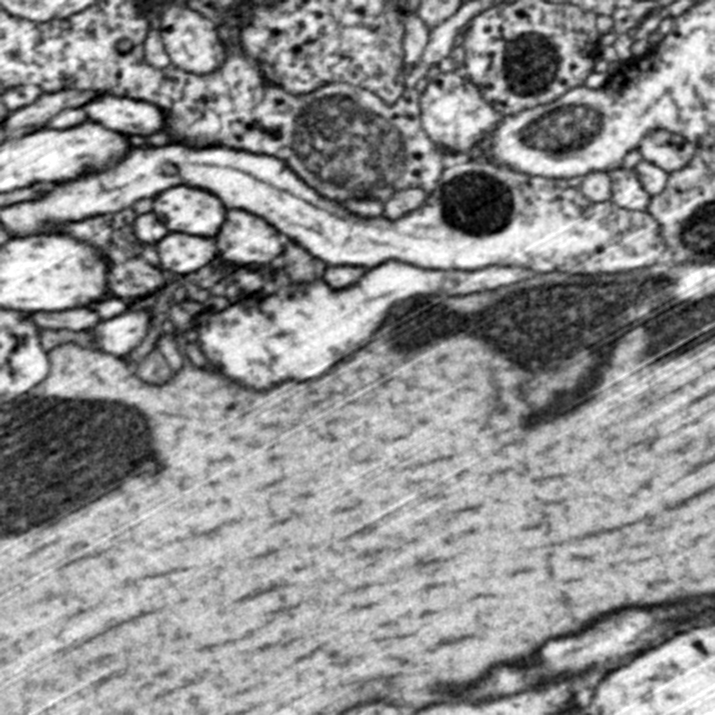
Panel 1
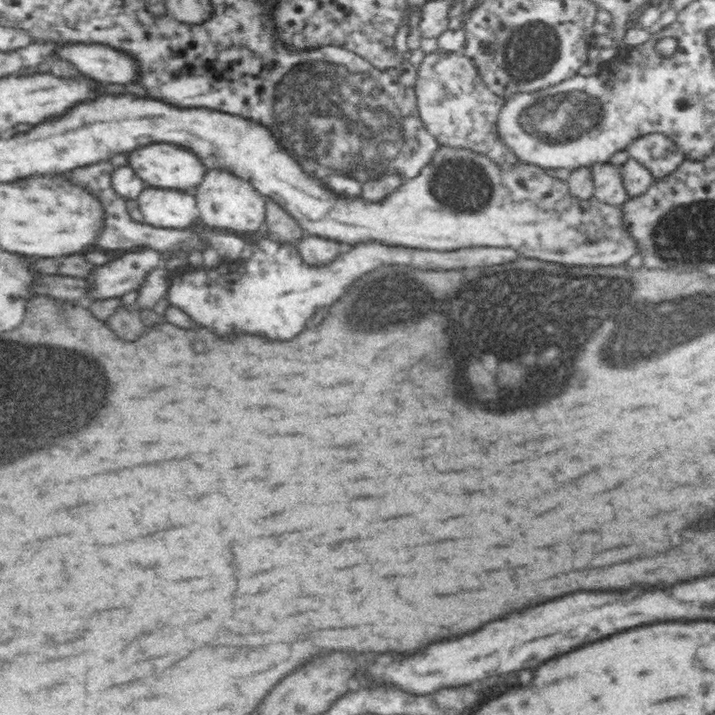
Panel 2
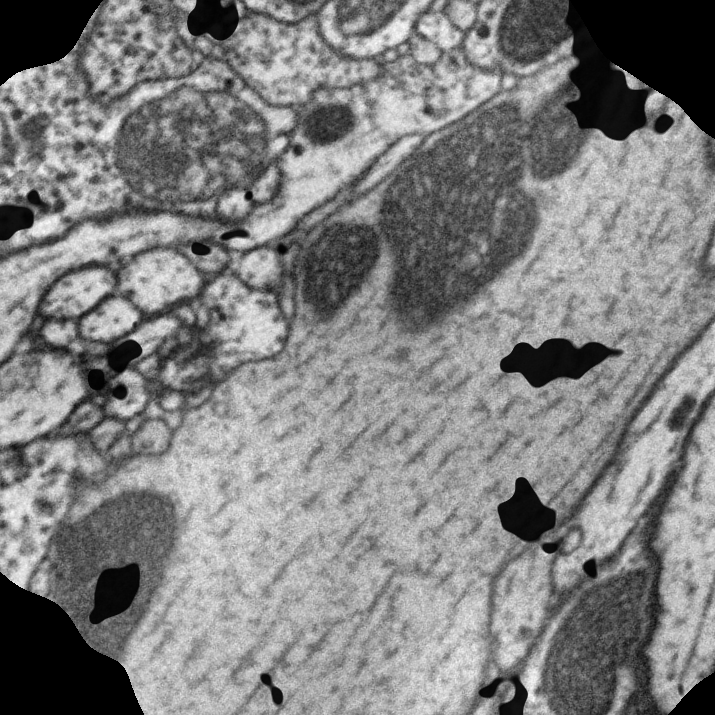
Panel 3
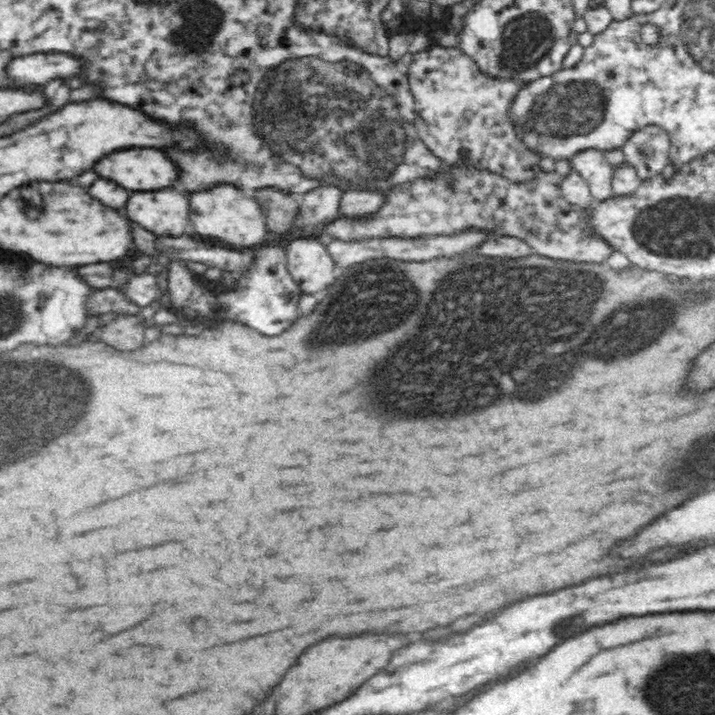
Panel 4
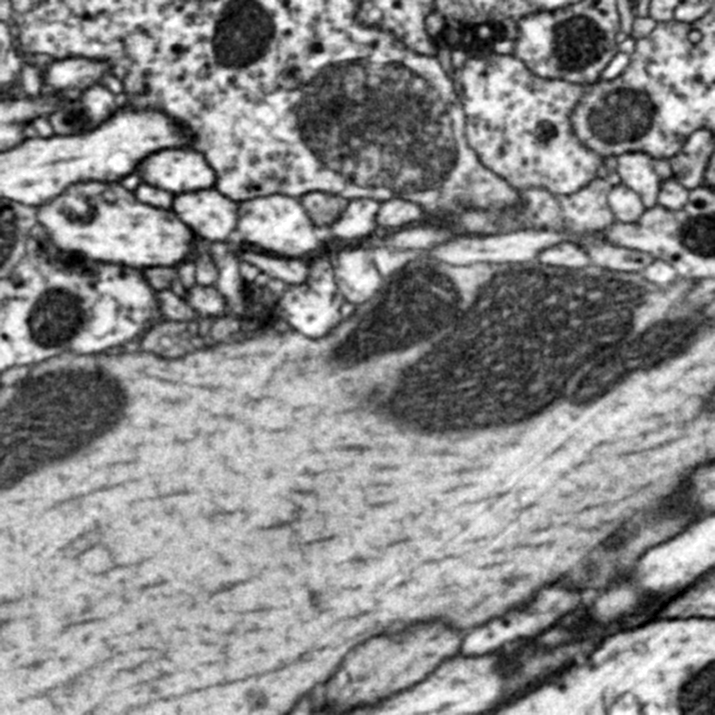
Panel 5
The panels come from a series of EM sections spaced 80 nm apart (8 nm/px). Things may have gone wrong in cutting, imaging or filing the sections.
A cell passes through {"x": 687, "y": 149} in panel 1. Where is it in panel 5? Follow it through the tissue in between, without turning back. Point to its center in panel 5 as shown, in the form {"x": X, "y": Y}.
{"x": 688, "y": 167}

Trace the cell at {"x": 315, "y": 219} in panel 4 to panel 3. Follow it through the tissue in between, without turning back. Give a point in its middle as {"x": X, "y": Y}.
{"x": 233, "y": 206}

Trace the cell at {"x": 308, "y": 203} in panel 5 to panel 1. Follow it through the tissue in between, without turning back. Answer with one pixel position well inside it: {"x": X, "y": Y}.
{"x": 300, "y": 265}

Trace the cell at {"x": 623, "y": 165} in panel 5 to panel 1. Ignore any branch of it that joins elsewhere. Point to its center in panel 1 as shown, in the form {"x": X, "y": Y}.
{"x": 626, "y": 191}

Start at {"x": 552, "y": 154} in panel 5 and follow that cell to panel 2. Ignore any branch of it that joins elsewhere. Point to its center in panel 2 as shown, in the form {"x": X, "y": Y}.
{"x": 461, "y": 112}

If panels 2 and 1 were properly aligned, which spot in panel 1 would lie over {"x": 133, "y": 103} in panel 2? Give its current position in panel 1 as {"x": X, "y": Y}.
{"x": 143, "y": 148}

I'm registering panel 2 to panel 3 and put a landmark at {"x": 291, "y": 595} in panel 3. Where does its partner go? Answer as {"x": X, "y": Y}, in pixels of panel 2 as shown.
{"x": 139, "y": 533}

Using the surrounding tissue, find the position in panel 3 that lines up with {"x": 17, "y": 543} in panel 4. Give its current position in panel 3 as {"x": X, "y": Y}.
{"x": 188, "y": 670}

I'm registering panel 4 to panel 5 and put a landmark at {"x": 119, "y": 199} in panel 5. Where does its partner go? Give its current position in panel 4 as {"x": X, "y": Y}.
{"x": 71, "y": 194}

